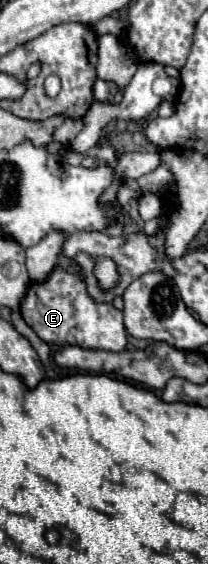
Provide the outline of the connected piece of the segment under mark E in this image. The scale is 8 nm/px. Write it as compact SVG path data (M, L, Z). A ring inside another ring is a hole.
M55 267L45 281L29 283L21 301L21 317L45 341L57 345L81 345L89 349L123 351L127 347L127 331L123 325L123 311L113 303L97 303L89 297L87 285L77 273Z

